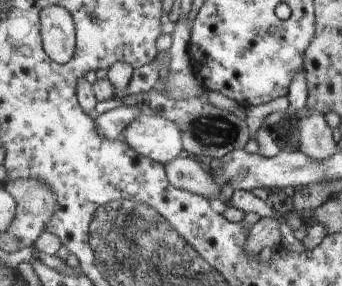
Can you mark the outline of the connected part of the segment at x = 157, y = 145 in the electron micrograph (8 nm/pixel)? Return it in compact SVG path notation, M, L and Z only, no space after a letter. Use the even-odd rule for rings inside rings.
M155 112L134 119L122 133L123 141L139 155L167 165L183 153L182 131L176 123Z

